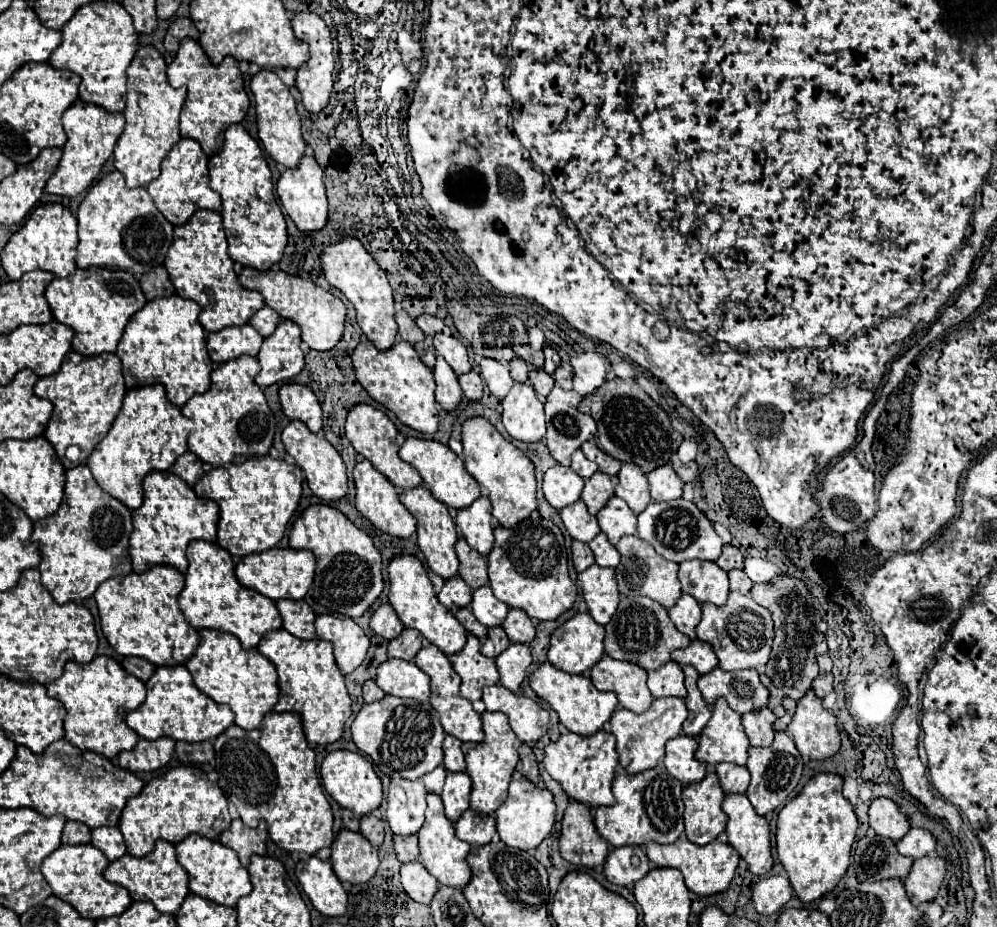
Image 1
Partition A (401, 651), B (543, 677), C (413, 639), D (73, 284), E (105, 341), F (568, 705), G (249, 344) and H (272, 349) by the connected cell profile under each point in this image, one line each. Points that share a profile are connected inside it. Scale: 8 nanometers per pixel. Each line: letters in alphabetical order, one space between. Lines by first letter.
A C
B F
D E
G
H

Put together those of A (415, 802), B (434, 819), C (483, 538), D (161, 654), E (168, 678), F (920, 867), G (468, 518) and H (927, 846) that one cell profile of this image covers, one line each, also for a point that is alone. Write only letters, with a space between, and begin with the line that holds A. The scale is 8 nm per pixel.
A
B
C G
D
E
F
H

